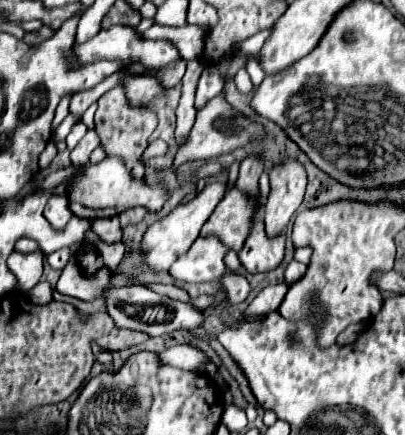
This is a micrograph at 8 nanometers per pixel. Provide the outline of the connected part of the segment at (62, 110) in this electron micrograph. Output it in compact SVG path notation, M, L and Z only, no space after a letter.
M68 94L68 95L71 95L71 96L64 96L56 108L55 116L52 121L52 126L51 126L51 139L53 139L54 137L54 131L57 128L57 126L59 126L59 124L61 124L61 122L70 113L69 104L70 104L73 94Z

